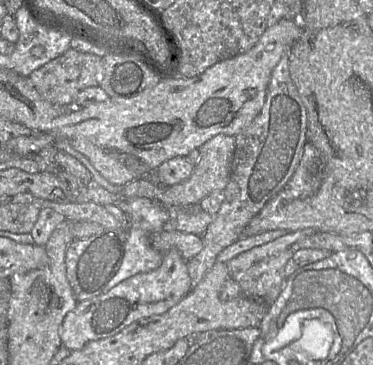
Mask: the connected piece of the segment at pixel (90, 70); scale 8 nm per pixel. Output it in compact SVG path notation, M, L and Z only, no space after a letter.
M71 48L28 76L28 80L43 99L61 107L73 107L76 95L83 89L98 86L100 78L101 58Z

